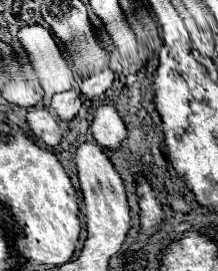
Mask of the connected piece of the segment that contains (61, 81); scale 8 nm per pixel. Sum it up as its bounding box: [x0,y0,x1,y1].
[18,26,76,96]

